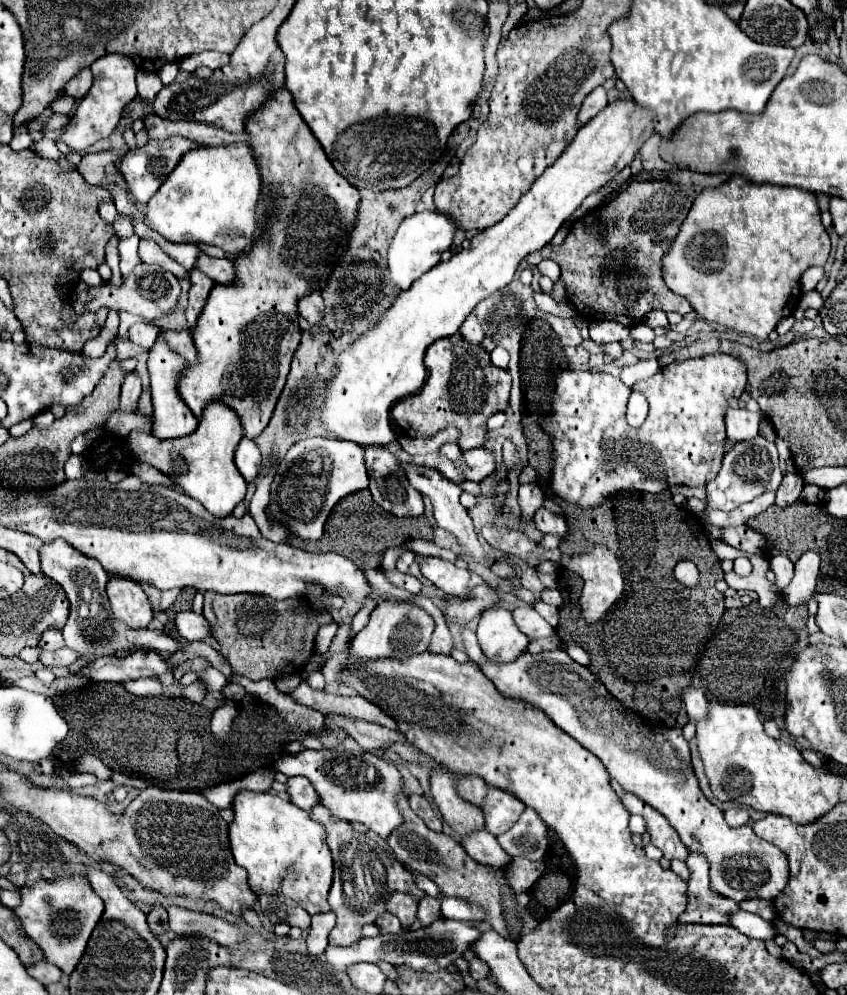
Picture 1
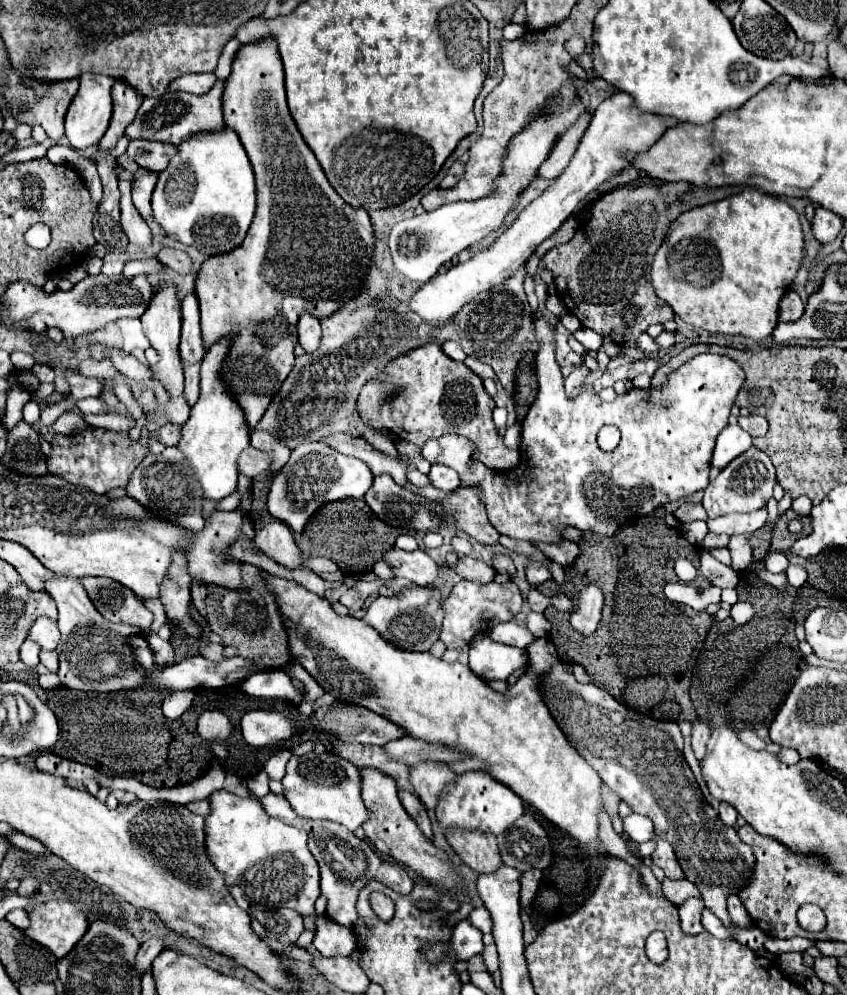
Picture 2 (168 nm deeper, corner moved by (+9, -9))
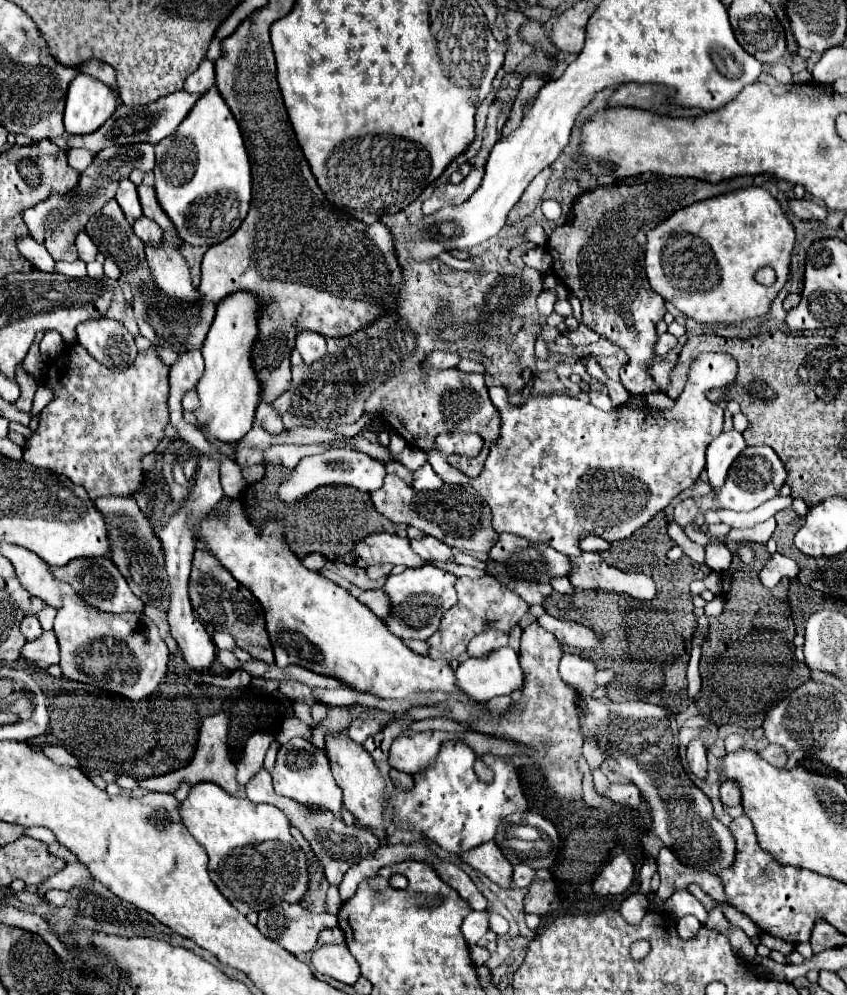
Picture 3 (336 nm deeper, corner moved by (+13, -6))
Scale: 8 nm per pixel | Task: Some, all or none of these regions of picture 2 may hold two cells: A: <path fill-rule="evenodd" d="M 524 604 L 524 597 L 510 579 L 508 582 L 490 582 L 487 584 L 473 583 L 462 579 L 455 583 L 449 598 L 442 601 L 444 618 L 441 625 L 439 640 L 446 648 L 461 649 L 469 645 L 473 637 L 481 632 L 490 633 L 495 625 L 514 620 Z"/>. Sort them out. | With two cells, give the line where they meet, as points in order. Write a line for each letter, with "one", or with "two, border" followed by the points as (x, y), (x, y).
A: one

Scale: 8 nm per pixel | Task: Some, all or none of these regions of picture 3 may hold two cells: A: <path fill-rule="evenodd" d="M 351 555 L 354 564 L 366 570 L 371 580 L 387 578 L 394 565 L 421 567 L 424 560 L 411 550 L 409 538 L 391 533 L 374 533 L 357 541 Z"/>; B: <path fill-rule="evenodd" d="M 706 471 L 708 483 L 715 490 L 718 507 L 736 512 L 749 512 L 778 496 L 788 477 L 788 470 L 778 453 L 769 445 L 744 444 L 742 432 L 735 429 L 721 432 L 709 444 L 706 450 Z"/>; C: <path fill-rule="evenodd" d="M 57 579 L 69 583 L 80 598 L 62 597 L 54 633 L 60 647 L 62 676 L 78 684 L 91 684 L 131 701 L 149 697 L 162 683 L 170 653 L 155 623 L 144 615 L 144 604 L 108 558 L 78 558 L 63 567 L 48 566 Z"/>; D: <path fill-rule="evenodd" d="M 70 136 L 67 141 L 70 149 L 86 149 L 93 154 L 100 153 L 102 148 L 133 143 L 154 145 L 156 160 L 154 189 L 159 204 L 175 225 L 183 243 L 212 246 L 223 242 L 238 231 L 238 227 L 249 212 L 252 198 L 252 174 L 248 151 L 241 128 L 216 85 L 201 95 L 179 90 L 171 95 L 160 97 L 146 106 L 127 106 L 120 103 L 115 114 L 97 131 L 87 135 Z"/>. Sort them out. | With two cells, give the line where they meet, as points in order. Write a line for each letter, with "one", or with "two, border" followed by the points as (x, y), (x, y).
A: two, border (393, 566), (389, 562), (379, 563), (369, 566), (366, 570)
B: two, border (748, 446), (734, 459), (727, 471), (725, 481), (715, 491)
C: two, border (80, 598), (100, 611), (113, 613), (126, 611), (143, 612)
D: two, border (201, 95), (176, 129), (154, 145)

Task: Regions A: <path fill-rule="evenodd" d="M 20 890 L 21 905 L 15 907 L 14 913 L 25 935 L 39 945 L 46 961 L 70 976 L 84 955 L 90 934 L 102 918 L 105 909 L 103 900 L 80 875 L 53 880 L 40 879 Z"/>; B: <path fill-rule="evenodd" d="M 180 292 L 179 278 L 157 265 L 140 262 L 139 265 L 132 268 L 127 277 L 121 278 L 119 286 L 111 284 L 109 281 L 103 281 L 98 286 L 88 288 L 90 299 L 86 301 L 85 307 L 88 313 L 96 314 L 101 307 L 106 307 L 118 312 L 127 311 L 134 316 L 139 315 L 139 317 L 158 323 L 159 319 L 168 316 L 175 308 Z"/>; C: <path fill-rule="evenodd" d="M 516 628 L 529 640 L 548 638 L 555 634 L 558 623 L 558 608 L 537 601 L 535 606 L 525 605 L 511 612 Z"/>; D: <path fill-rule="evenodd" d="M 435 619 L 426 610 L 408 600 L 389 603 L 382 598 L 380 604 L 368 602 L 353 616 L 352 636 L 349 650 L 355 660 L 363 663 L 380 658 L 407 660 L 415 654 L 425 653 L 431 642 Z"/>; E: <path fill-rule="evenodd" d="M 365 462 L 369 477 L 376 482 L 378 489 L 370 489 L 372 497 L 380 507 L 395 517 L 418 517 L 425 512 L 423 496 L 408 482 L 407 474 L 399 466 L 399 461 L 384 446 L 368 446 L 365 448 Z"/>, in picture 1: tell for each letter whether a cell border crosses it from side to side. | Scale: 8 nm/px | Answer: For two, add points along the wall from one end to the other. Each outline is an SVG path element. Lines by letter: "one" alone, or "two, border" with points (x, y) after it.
A: one
B: one
C: two, border (534, 606), (533, 608), (548, 623), (555, 627)
D: two, border (374, 604), (365, 625), (352, 635)
E: one

